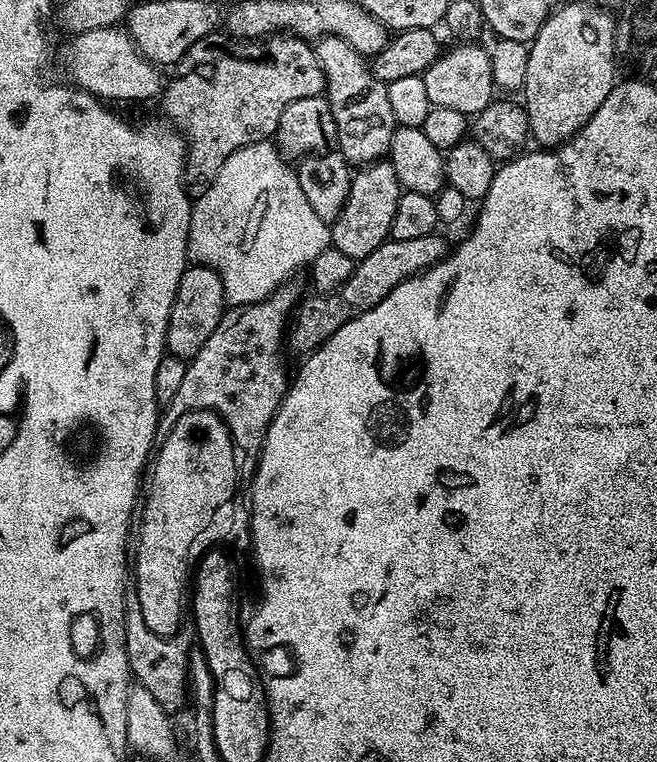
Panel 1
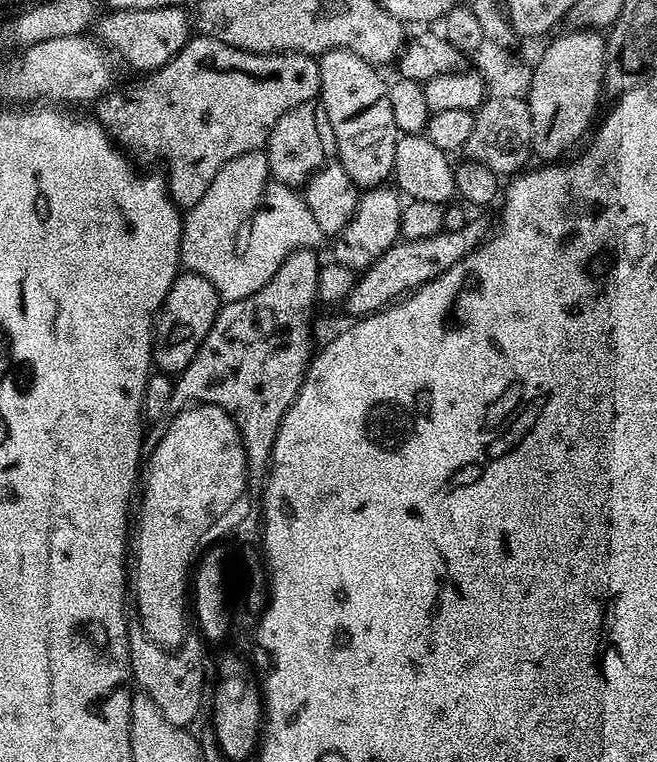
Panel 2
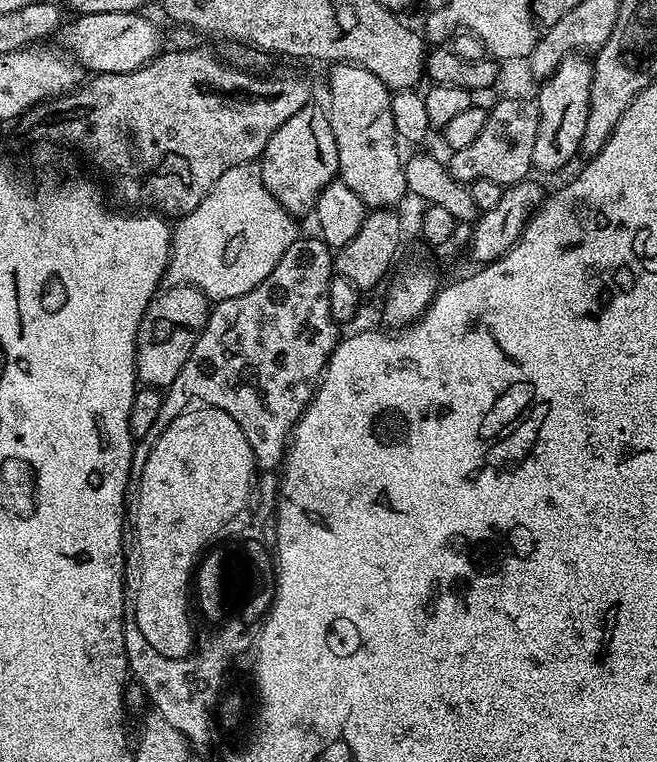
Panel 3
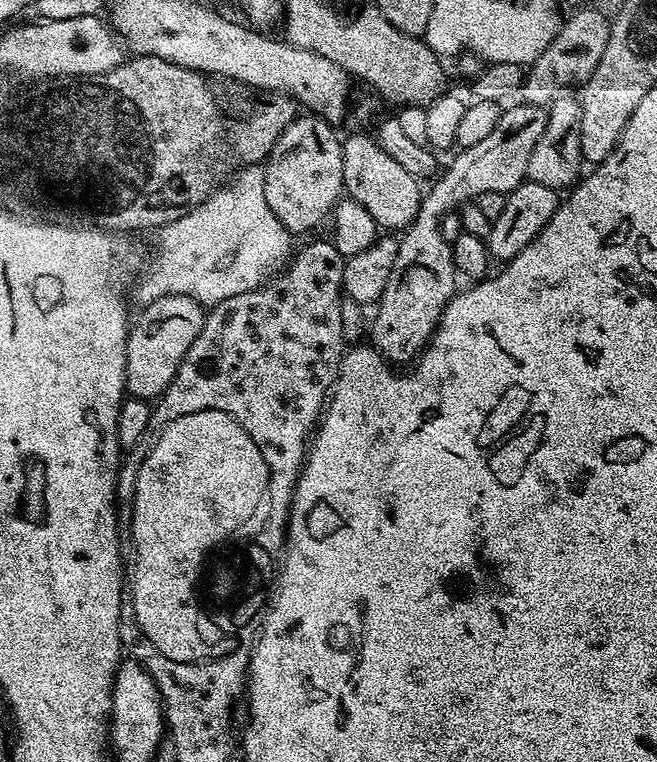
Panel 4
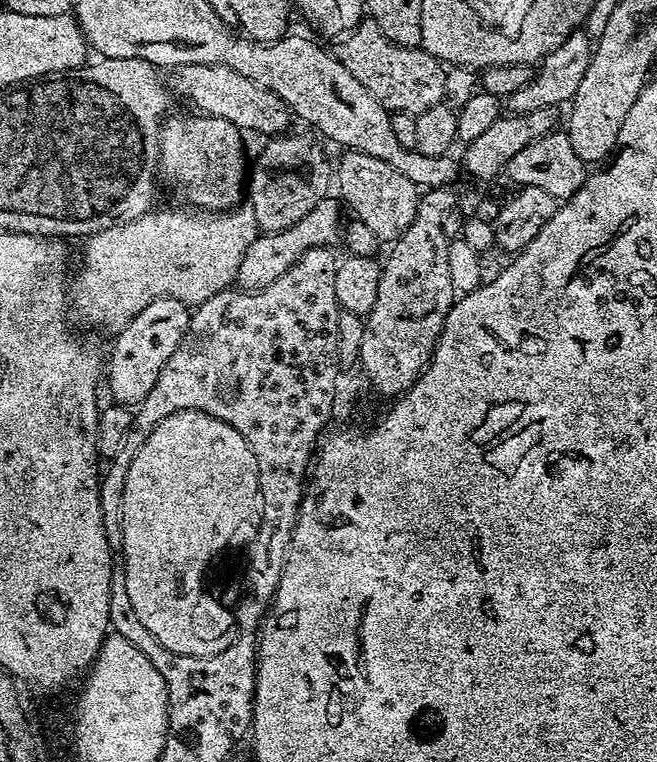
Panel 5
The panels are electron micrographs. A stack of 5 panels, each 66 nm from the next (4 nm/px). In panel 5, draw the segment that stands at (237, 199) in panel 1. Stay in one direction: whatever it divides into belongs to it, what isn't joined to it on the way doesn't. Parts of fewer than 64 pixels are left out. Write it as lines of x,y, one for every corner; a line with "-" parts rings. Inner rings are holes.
153,210
142,218
138,218
134,222
130,222
126,226
116,226
110,230
102,230
97,236
87,237
86,244
88,249
84,252
84,265
80,268
80,273
76,276
76,296
74,292
74,308
80,311
80,316
92,328
101,328
104,332
112,332
111,334
119,334
132,323
133,320
143,317
153,303
159,300
177,300
189,306
199,306
212,300
220,292
227,292
237,283
240,275
240,267
243,264
243,258
250,246
256,240
258,235
258,227
256,218
251,210
232,210
225,214
192,214
190,216
184,212
159,212

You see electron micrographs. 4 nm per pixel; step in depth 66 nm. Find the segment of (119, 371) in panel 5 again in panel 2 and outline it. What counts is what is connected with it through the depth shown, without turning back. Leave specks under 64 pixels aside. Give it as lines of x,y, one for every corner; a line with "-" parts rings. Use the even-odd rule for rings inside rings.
181,271
166,298
162,302
159,312
154,317
152,325
152,363
159,371
169,374
179,374
198,354
206,334
214,326
214,318
222,307
220,295
214,290
212,283
202,278
196,272

